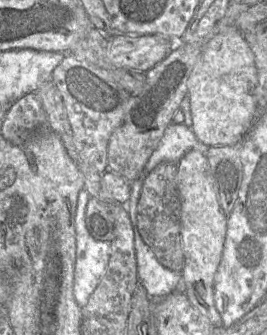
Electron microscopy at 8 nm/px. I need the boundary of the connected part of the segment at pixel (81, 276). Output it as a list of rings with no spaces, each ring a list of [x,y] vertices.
[[[86,189],[79,192],[75,215],[76,262],[73,294],[81,308],[86,305],[101,281],[110,257],[110,242],[94,239],[86,227],[85,214],[90,198]]]

